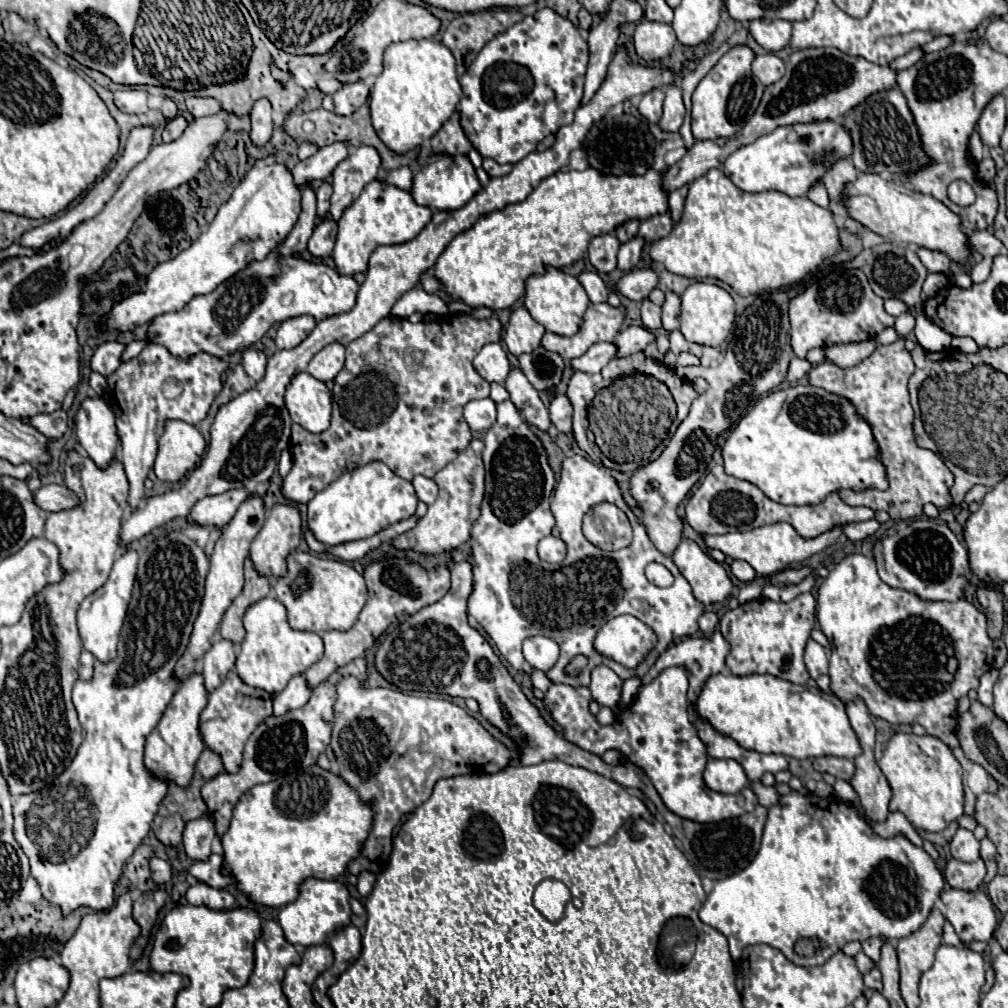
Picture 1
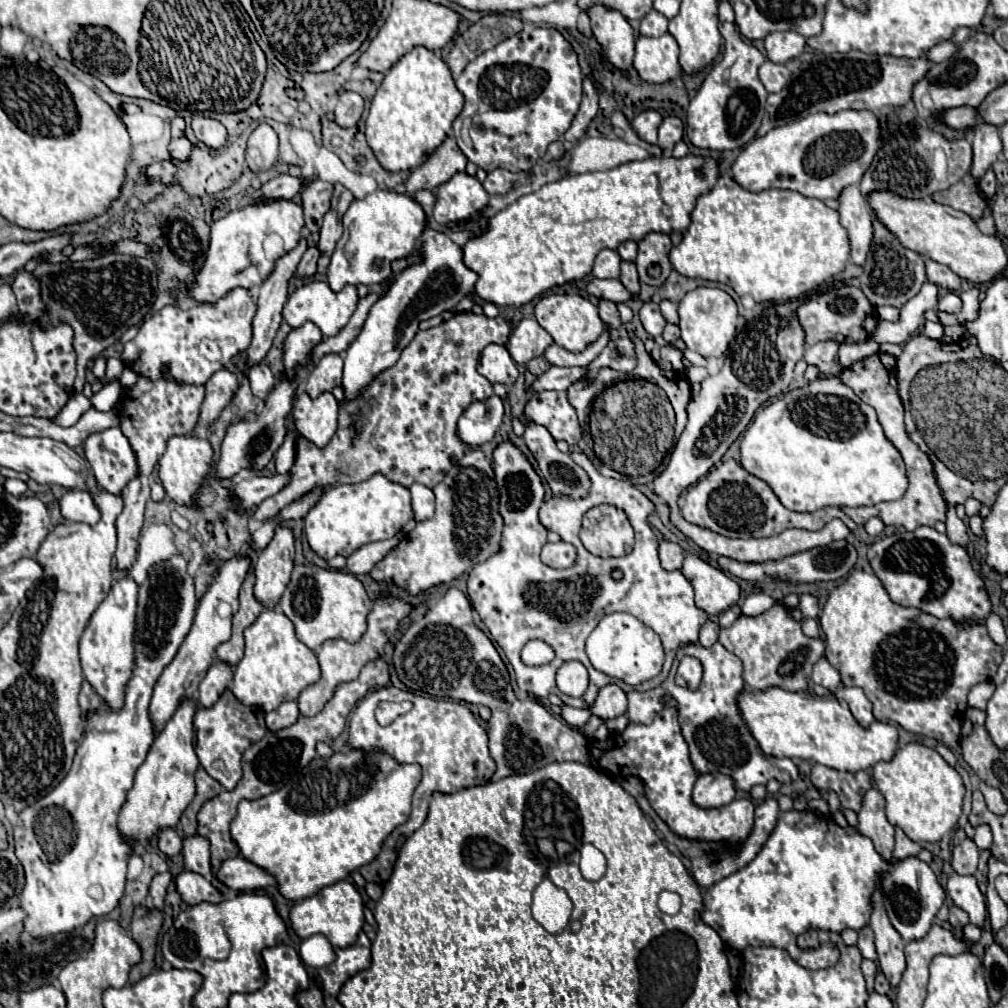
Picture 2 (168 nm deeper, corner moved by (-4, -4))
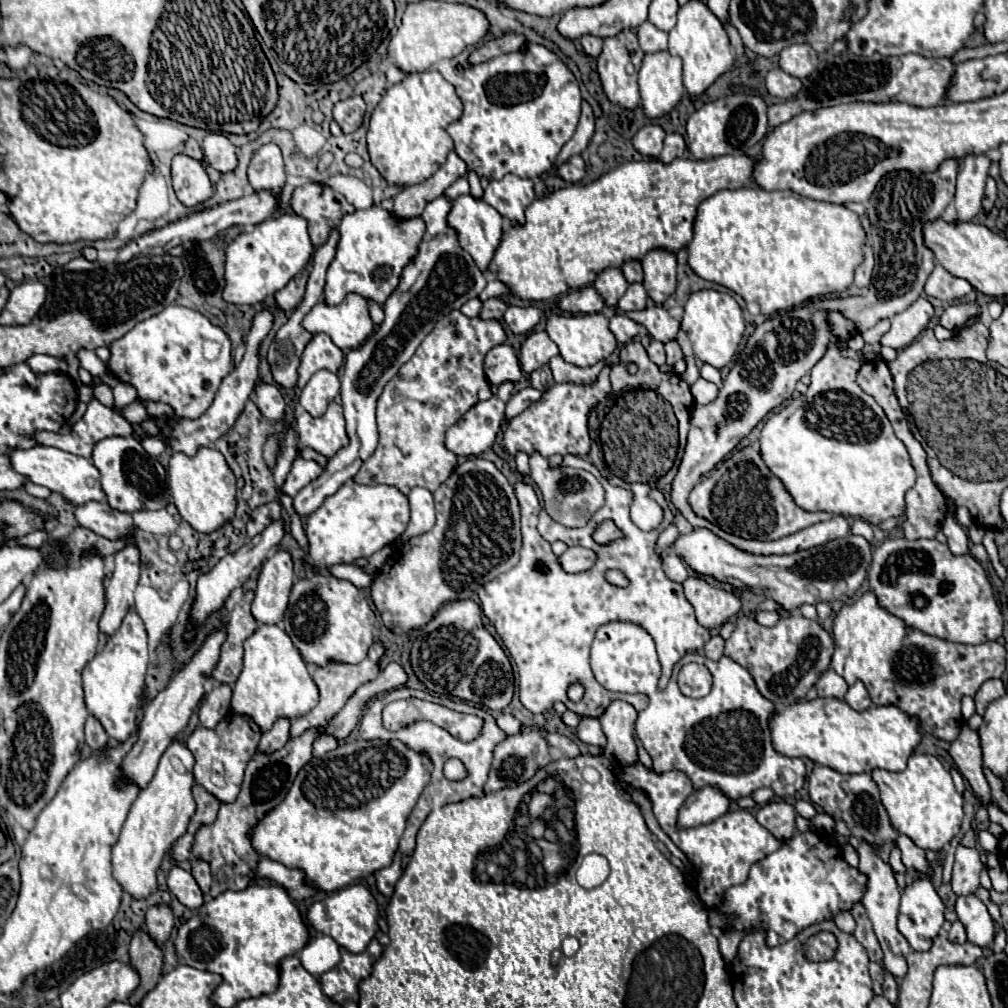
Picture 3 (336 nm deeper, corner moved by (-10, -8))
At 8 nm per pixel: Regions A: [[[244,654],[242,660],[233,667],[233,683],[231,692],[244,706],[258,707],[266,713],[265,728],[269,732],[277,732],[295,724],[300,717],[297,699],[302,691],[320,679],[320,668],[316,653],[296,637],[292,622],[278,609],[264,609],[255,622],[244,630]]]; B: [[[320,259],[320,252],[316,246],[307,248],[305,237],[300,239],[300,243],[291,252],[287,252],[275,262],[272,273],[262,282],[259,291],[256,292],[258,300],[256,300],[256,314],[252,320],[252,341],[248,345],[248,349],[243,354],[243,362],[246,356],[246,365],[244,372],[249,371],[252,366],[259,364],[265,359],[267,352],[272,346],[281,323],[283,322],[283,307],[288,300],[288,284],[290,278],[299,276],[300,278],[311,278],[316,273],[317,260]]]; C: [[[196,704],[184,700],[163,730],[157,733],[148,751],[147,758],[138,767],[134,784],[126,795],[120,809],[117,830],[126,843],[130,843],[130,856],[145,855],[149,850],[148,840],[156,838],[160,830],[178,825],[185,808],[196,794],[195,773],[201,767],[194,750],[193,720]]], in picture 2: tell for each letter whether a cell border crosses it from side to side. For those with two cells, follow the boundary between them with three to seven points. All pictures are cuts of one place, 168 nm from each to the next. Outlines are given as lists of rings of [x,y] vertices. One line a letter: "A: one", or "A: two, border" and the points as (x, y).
A: two, border (296, 701), (294, 699), (283, 701), (266, 713)
B: two, border (307, 248), (295, 267), (293, 272), (295, 275)
C: one

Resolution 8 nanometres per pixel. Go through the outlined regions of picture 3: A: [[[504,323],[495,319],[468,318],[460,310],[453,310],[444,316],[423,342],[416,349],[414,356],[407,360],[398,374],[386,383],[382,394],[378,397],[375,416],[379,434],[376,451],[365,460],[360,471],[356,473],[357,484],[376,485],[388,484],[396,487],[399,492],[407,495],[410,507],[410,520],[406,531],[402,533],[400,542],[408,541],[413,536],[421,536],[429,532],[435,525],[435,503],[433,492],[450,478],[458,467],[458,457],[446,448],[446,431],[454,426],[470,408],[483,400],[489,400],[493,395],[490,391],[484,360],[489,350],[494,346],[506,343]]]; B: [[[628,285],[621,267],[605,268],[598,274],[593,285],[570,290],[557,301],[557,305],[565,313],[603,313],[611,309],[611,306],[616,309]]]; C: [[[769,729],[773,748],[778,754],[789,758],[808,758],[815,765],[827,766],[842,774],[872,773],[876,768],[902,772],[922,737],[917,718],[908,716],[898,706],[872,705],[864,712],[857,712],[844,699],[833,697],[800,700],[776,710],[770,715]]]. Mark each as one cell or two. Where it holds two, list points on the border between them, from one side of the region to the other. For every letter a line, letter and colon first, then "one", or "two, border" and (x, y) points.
A: two, border (432, 492), (425, 487), (416, 486), (406, 494)
B: two, border (593, 284), (593, 287), (605, 302), (606, 309)
C: one

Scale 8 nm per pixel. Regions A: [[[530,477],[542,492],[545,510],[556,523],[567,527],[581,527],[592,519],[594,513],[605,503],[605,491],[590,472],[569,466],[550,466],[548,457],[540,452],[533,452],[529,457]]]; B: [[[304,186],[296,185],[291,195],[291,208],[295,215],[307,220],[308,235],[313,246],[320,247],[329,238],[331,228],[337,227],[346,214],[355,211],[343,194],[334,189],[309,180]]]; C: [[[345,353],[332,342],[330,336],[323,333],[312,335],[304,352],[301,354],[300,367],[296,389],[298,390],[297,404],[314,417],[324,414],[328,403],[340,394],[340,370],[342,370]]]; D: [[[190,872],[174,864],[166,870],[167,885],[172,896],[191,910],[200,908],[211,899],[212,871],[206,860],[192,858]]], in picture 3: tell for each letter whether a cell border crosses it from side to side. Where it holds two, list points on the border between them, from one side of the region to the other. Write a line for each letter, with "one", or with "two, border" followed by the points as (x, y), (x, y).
A: one
B: one
C: two, border (339, 373), (325, 368), (318, 369), (309, 378), (300, 392)
D: two, border (190, 872), (204, 894), (205, 900)

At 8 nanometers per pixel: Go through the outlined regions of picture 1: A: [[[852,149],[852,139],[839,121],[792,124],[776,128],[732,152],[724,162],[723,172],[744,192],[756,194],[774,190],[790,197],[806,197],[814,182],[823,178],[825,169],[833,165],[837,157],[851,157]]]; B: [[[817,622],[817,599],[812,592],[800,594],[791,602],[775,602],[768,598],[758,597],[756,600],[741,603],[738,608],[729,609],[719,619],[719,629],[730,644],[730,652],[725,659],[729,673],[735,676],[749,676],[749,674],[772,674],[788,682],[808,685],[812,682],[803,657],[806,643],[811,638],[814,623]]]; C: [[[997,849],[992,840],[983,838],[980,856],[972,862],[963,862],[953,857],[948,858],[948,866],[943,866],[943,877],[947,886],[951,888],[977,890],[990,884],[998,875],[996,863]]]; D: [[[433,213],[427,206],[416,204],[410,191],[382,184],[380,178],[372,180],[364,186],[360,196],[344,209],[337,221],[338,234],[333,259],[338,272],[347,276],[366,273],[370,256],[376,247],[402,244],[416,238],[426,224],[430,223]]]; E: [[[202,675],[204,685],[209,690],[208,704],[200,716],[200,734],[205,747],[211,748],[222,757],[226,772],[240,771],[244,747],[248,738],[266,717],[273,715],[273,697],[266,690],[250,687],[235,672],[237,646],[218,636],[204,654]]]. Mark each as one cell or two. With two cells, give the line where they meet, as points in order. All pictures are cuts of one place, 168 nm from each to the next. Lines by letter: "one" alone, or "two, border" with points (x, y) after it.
A: one
B: one
C: two, border (979, 856), (984, 862), (986, 869), (982, 881), (983, 885)
D: one
E: two, border (234, 669), (221, 681), (209, 692)

